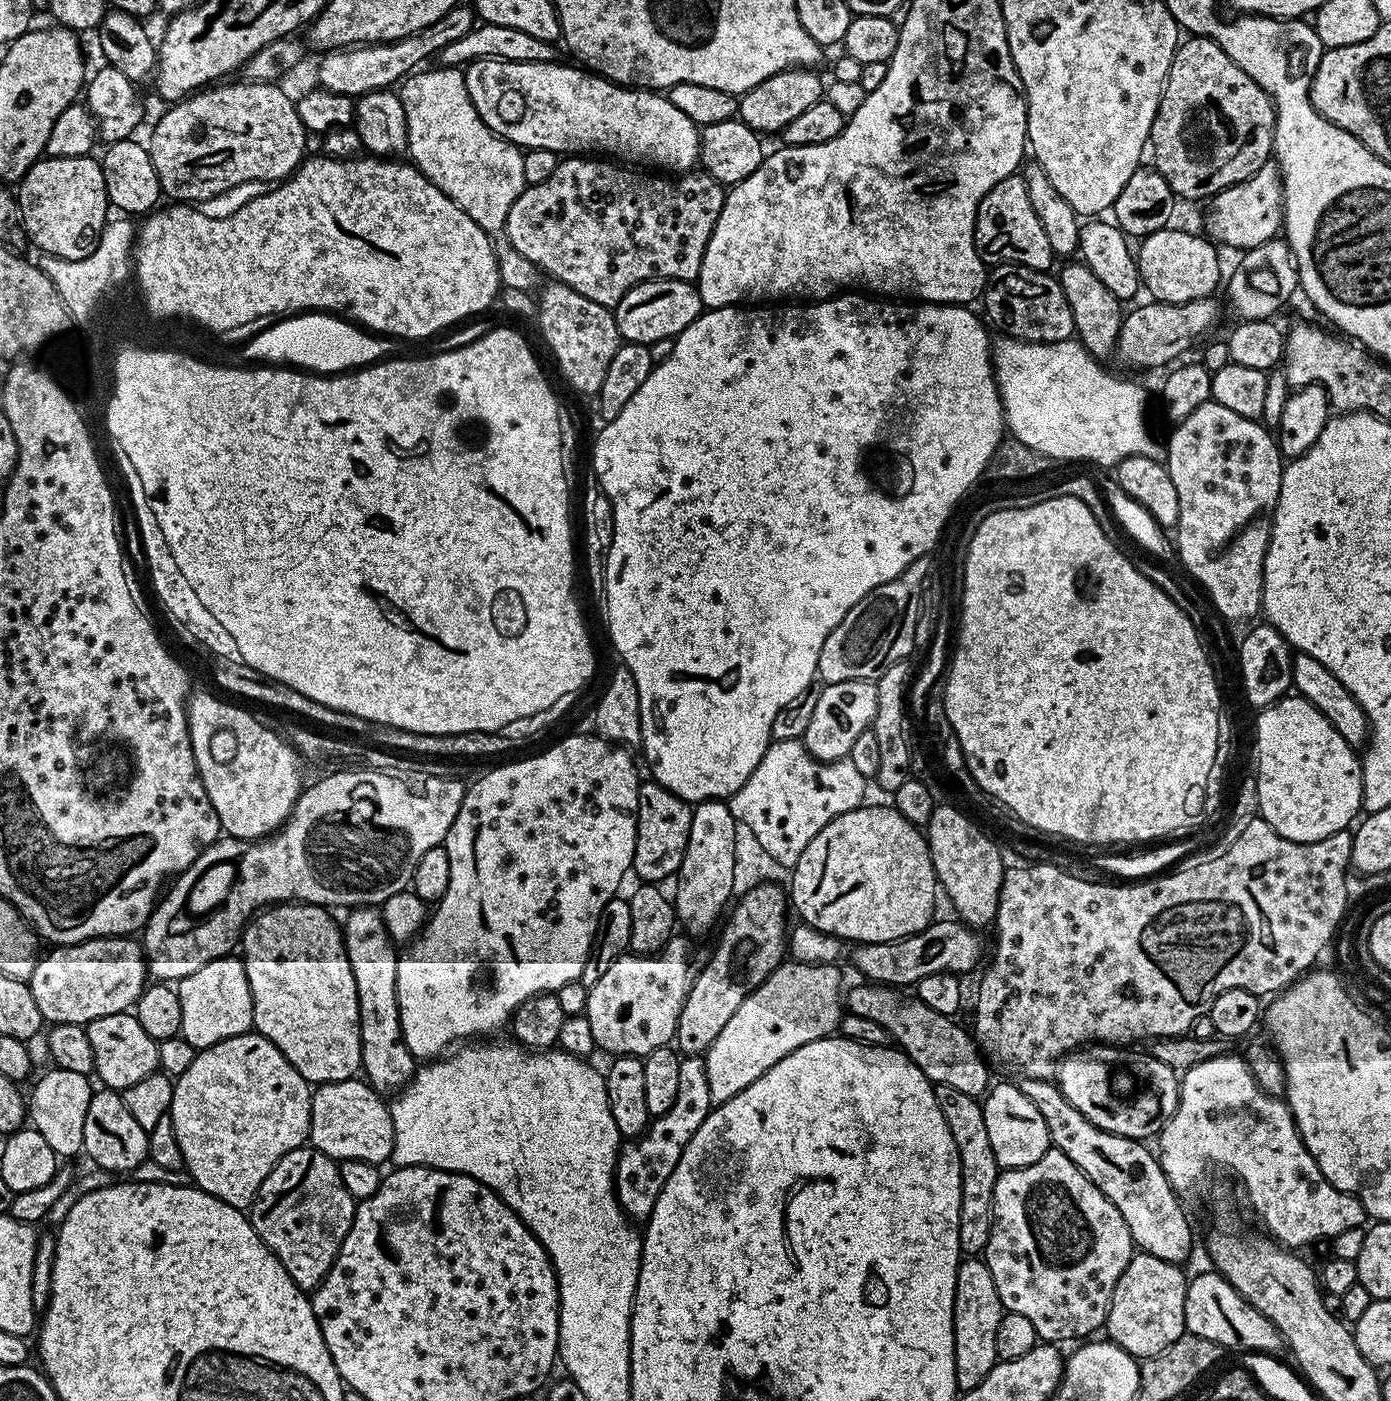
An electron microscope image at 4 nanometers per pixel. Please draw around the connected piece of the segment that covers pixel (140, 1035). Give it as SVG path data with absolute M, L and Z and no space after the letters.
M131 1012L110 1014L106 1018L91 1020L86 1025L90 1047L94 1050L95 1079L103 1087L113 1090L123 1090L134 1086L134 1082L142 1082L151 1072L160 1068L158 1050L160 1045L157 1040L150 1038L146 1030L138 1023L138 1018Z

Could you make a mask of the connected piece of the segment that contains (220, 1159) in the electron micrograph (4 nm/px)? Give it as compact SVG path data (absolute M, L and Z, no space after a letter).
M255 1030L243 1032L241 1036L226 1038L209 1048L202 1048L197 1051L194 1062L190 1062L190 1070L186 1074L175 1077L172 1089L174 1098L172 1099L171 1118L174 1122L174 1134L178 1138L178 1146L182 1146L182 1158L184 1167L190 1177L191 1183L200 1188L206 1194L226 1202L230 1206L241 1210L251 1209L254 1198L262 1186L264 1179L274 1170L274 1166L291 1148L299 1148L309 1139L308 1127L310 1126L310 1106L312 1105L313 1089L307 1080L294 1070L294 1066L284 1057L283 1054L271 1044L267 1038L261 1036Z

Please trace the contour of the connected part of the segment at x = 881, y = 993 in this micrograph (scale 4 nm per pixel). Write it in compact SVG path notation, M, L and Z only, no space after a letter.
M859 982L852 989L846 992L846 1008L853 1016L871 1018L878 1022L882 1030L888 1032L889 1037L894 1041L895 1047L904 1055L909 1056L916 1063L918 1070L926 1074L926 1078L932 1081L933 1085L945 1084L954 1086L954 1090L962 1090L962 1094L980 1098L987 1093L990 1087L988 1080L988 1068L985 1057L982 1055L971 1031L968 1032L951 1016L938 1014L938 1010L930 1010L930 1006L923 1004L921 1000L913 998L911 995L903 996L903 991L892 986L881 986L871 982Z

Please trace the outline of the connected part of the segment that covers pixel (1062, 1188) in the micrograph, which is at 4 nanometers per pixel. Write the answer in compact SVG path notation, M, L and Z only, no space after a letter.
M1049 1147L1048 1152L1042 1154L1042 1158L1038 1158L1038 1162L1034 1162L1030 1166L1001 1171L1000 1176L996 1179L992 1229L990 1230L988 1244L984 1247L982 1253L982 1259L984 1265L990 1270L990 1278L994 1278L994 1286L998 1290L1001 1309L1004 1312L1022 1314L1022 1318L1027 1318L1034 1325L1037 1337L1041 1341L1061 1342L1060 1340L1076 1340L1075 1342L1080 1342L1096 1334L1091 1334L1091 1332L1098 1330L1100 1332L1105 1327L1105 1320L1108 1308L1111 1306L1114 1288L1118 1285L1118 1280L1121 1278L1123 1271L1126 1270L1127 1264L1131 1262L1133 1255L1134 1245L1130 1238L1130 1230L1126 1230L1126 1222L1122 1222L1122 1214L1118 1214L1116 1207L1103 1196L1101 1190L1098 1190L1094 1182L1066 1154L1060 1152L1056 1147Z

